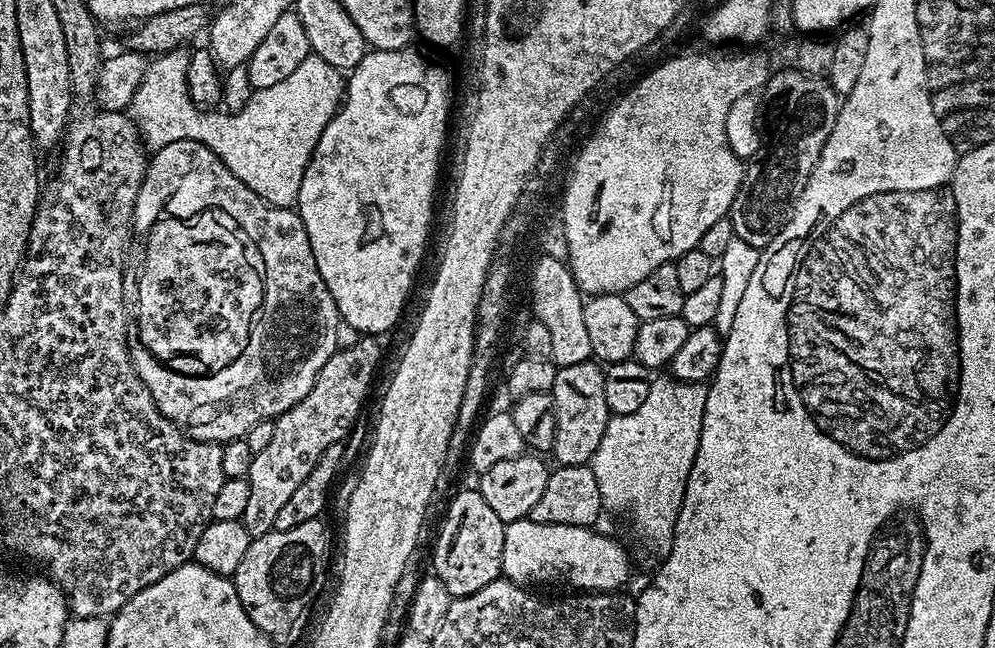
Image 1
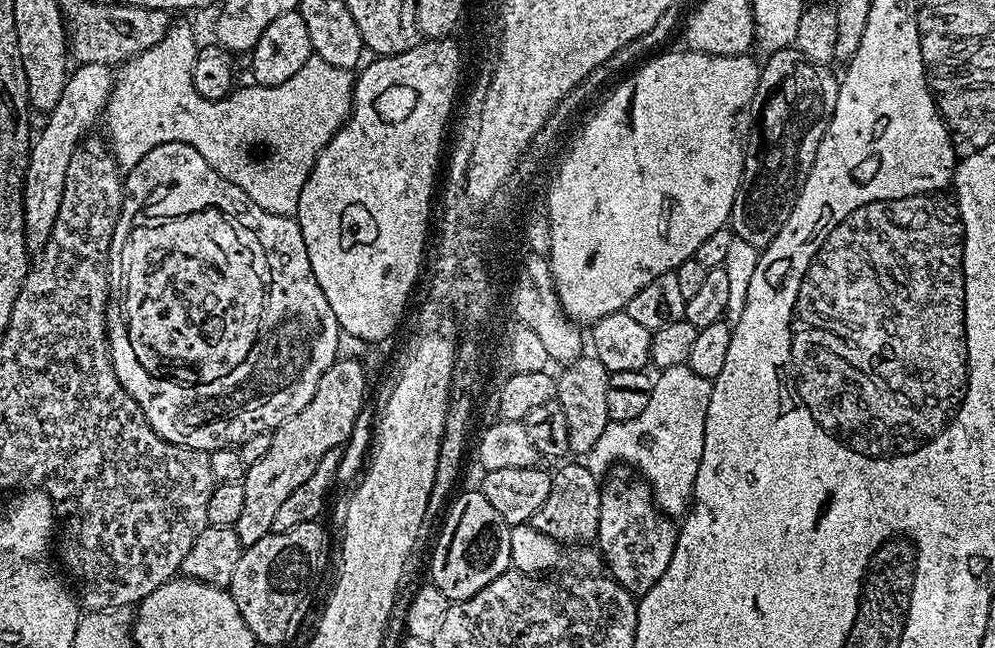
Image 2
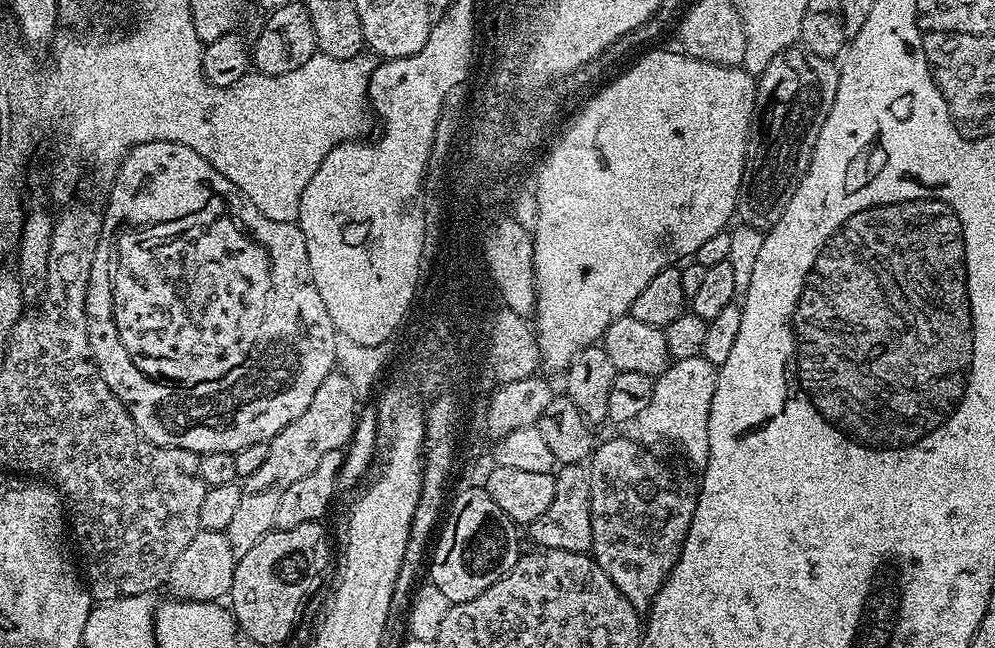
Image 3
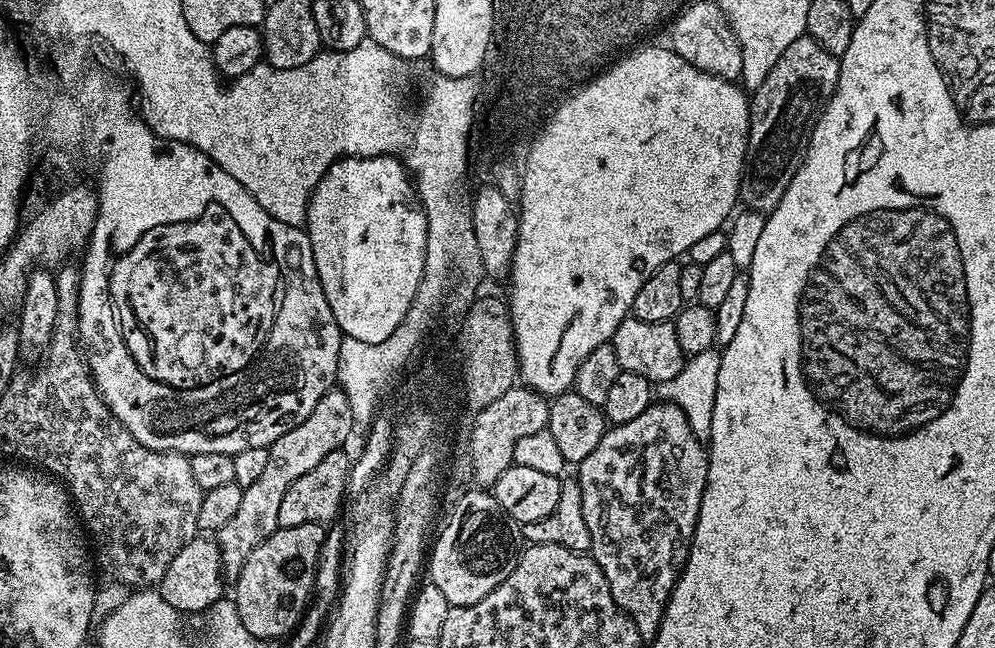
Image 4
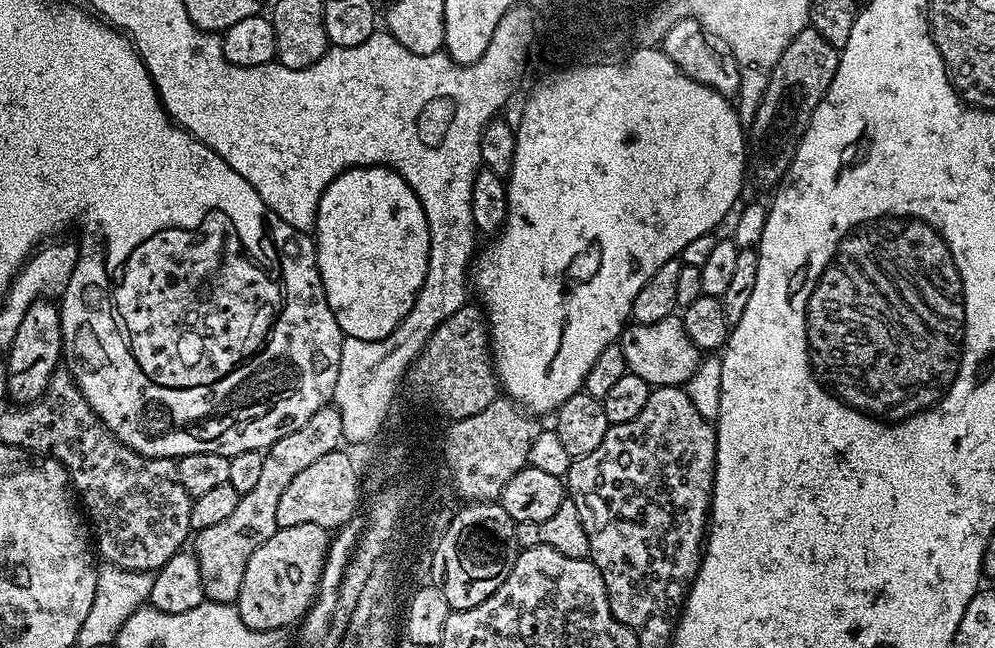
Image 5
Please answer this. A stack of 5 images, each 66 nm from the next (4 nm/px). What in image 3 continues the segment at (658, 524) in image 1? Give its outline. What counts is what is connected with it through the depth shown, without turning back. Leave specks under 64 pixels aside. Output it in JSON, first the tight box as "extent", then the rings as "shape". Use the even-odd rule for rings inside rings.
{"extent":[626,354,719,470],"shape":[[[702,354],[694,358],[684,358],[669,363],[666,371],[655,377],[652,385],[650,403],[642,410],[642,414],[632,419],[626,426],[629,439],[635,440],[644,448],[674,444],[678,446],[688,458],[689,462],[702,470],[709,460],[709,418],[710,406],[713,405],[714,392],[717,390],[717,374],[719,367],[712,364]]]}

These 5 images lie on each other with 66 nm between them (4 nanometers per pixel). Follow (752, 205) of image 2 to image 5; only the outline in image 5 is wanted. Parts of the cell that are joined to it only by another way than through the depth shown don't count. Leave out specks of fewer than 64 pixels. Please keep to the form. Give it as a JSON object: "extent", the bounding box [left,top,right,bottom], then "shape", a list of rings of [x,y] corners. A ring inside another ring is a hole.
{"extent":[750,27,840,189],"shape":[[[812,27],[802,31],[782,50],[782,58],[778,58],[778,66],[774,66],[774,74],[770,74],[770,86],[766,86],[766,94],[762,94],[762,102],[758,102],[758,114],[754,118],[750,129],[750,176],[757,180],[764,188],[775,189],[783,181],[790,170],[790,162],[798,150],[798,142],[802,134],[806,134],[806,126],[818,106],[828,95],[828,87],[838,70],[840,54],[838,49],[830,46],[822,34],[818,34]]]}

